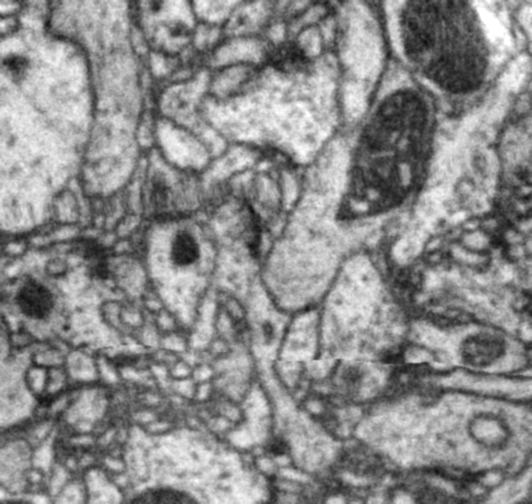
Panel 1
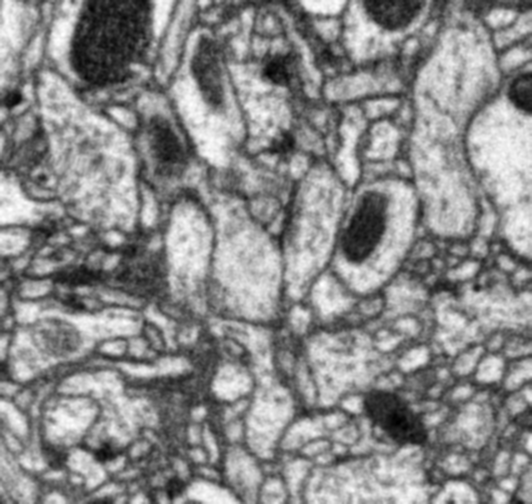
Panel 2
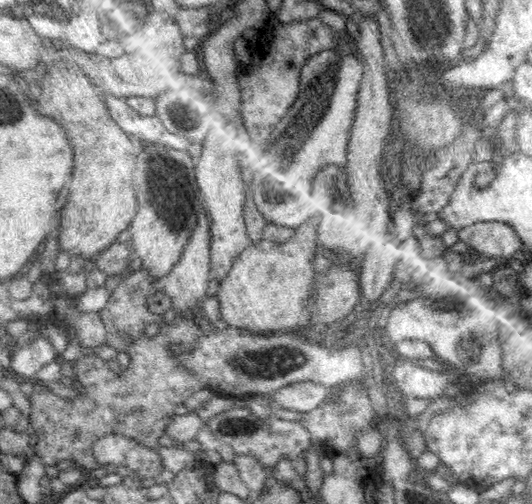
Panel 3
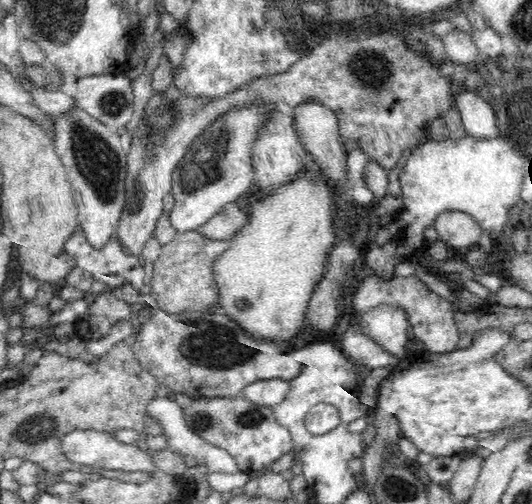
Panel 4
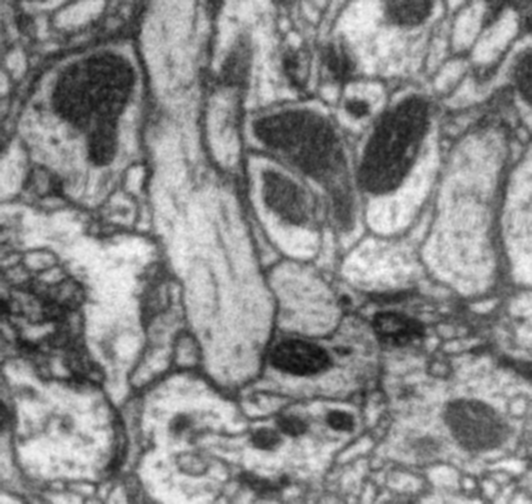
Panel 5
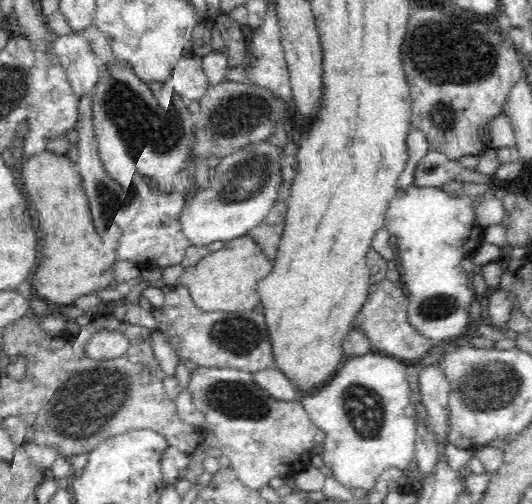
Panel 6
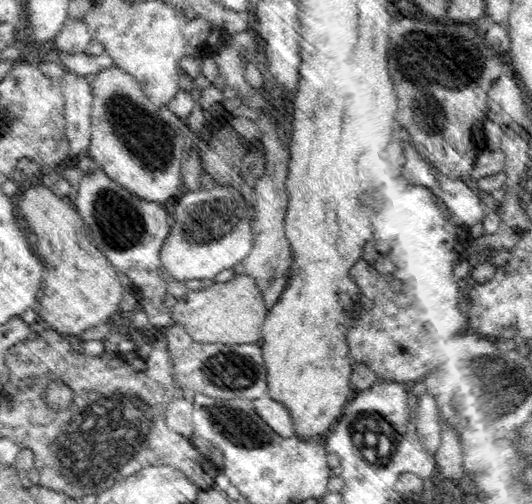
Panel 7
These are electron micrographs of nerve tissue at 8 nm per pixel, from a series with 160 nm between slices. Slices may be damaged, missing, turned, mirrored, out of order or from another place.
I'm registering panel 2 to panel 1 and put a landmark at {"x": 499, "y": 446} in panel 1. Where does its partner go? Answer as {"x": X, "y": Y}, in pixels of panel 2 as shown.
{"x": 61, "y": 435}

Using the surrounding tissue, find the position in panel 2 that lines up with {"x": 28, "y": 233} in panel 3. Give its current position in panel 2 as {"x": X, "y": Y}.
{"x": 518, "y": 233}

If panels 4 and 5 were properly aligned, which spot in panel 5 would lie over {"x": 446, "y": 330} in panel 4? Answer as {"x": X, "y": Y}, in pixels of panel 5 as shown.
{"x": 58, "y": 361}

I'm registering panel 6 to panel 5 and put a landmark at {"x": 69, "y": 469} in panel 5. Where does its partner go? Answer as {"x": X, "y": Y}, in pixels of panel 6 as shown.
{"x": 494, "y": 438}

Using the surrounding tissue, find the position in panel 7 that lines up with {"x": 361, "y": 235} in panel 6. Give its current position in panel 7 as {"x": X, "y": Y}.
{"x": 361, "y": 262}

